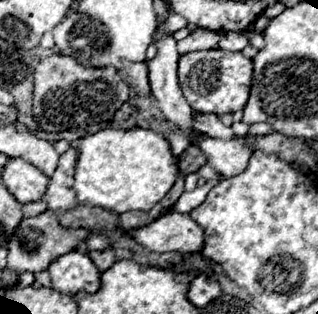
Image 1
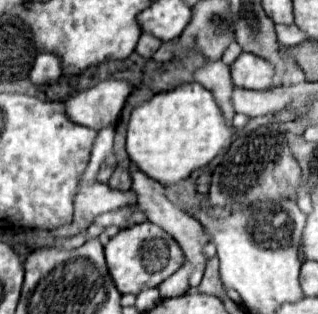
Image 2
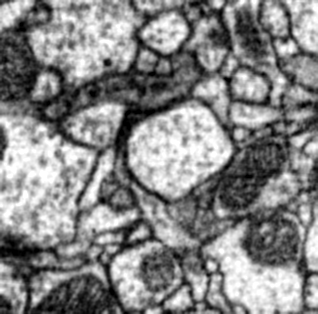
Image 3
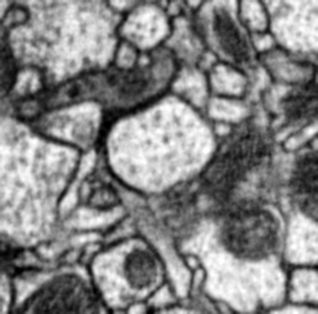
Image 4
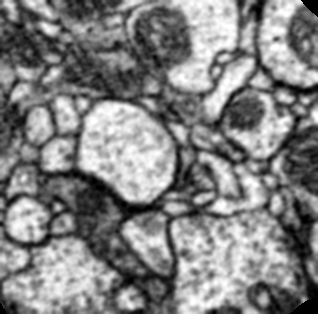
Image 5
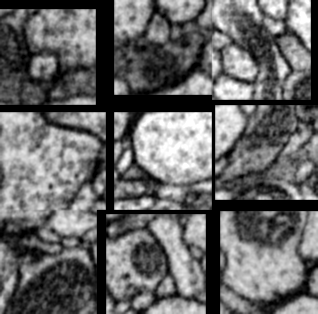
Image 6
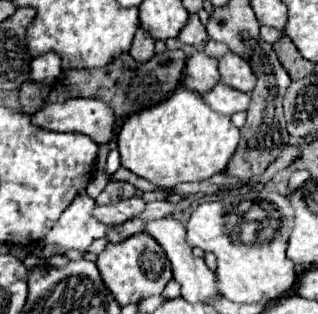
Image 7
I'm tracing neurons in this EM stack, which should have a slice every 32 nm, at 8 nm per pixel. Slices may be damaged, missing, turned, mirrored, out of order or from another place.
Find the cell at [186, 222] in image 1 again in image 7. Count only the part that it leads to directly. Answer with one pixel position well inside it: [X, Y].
[92, 117]

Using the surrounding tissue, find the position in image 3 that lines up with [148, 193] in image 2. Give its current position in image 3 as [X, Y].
[150, 210]

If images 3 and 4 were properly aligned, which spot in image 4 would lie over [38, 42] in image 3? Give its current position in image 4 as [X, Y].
[16, 42]

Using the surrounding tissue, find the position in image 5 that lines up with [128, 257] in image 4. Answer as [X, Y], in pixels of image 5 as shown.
[241, 129]

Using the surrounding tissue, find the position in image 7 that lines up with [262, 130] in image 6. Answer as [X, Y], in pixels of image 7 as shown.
[253, 145]

